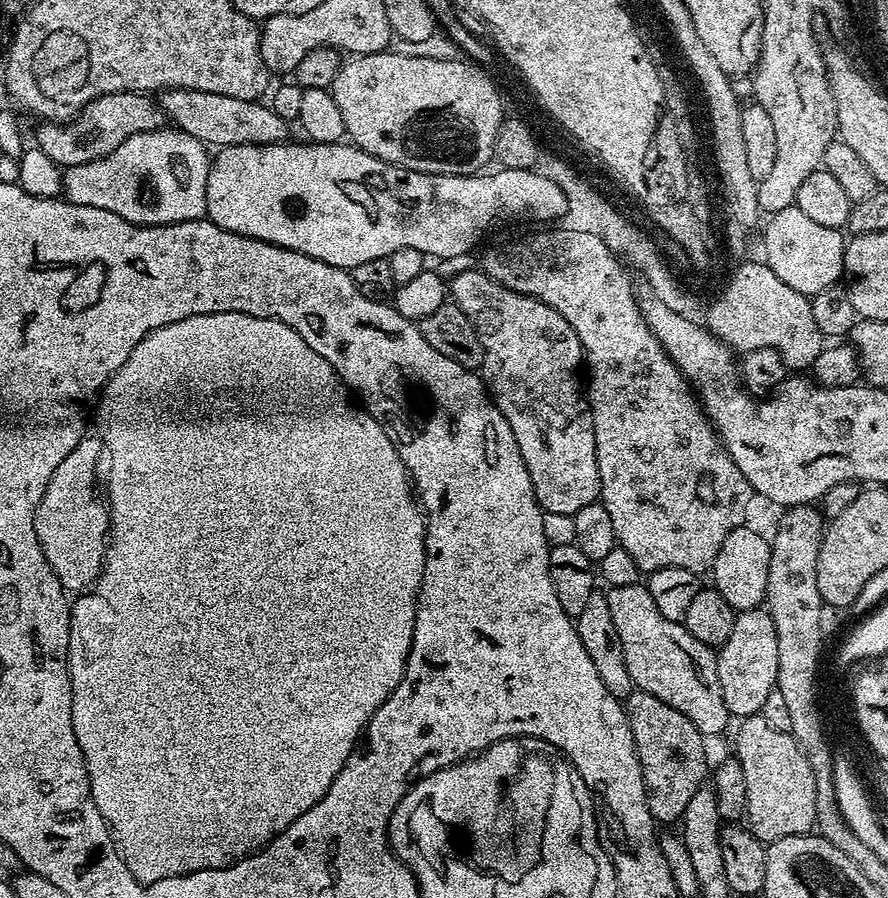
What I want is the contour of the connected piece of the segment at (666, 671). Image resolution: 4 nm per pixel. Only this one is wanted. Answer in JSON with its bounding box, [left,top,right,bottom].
[606,583,730,738]

